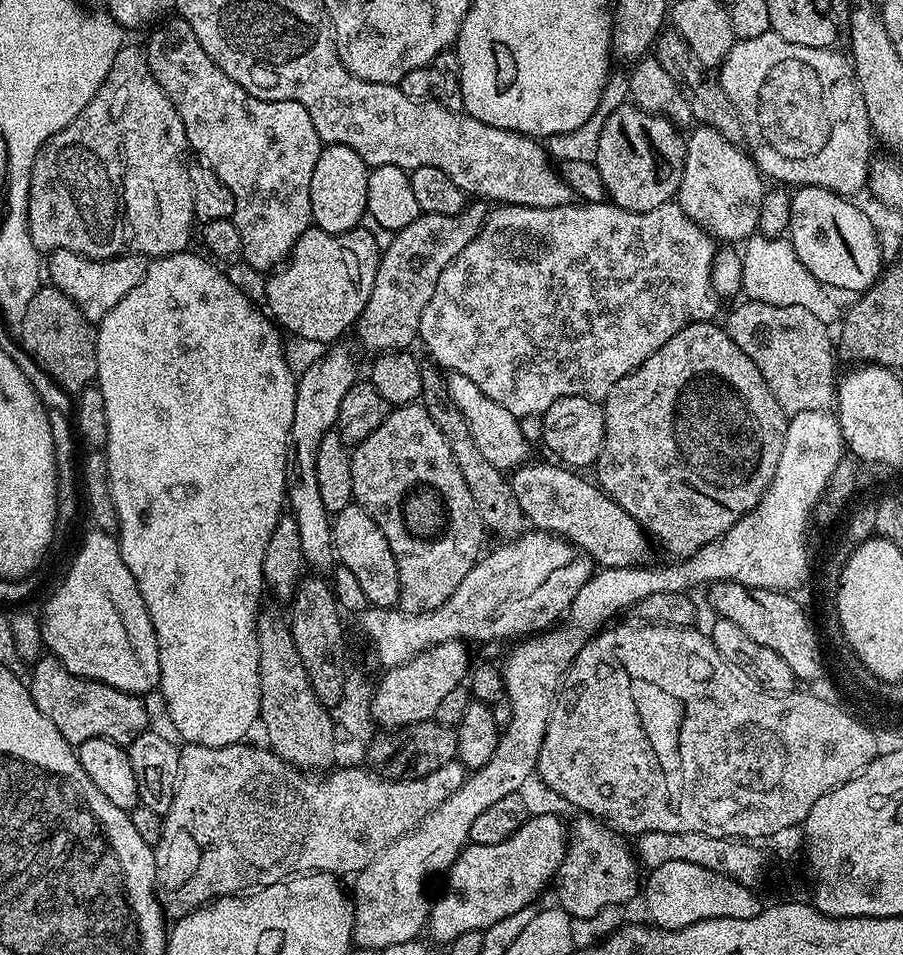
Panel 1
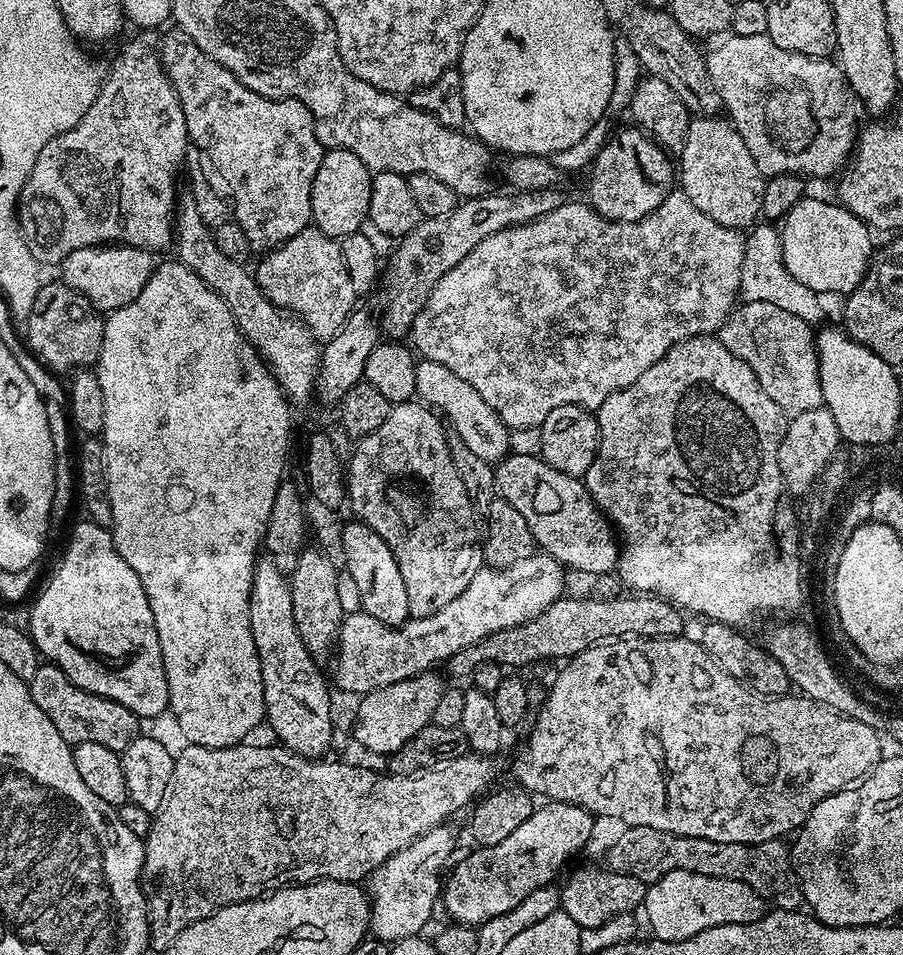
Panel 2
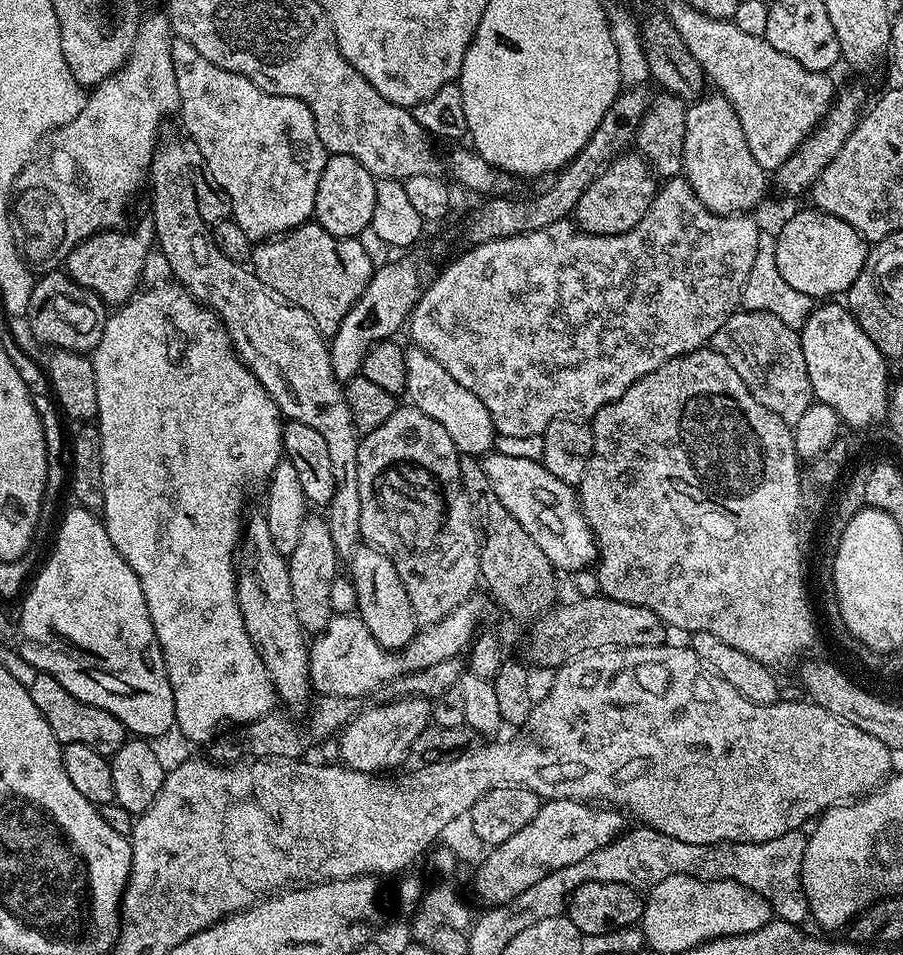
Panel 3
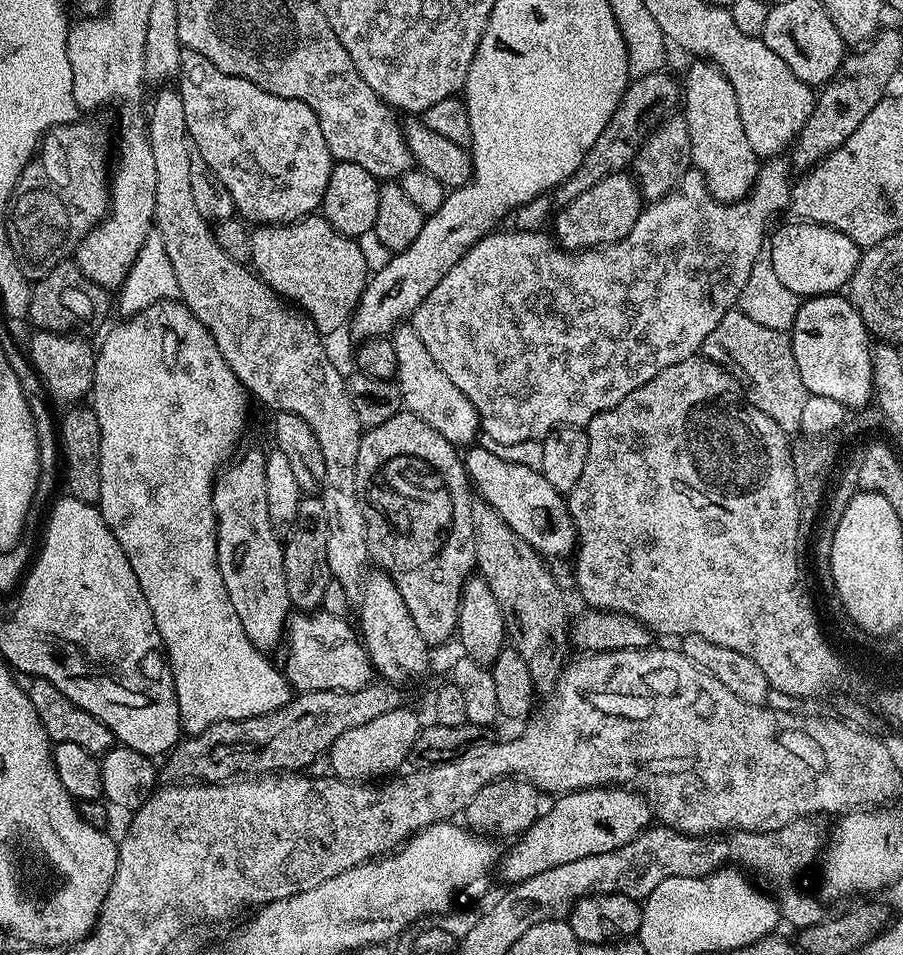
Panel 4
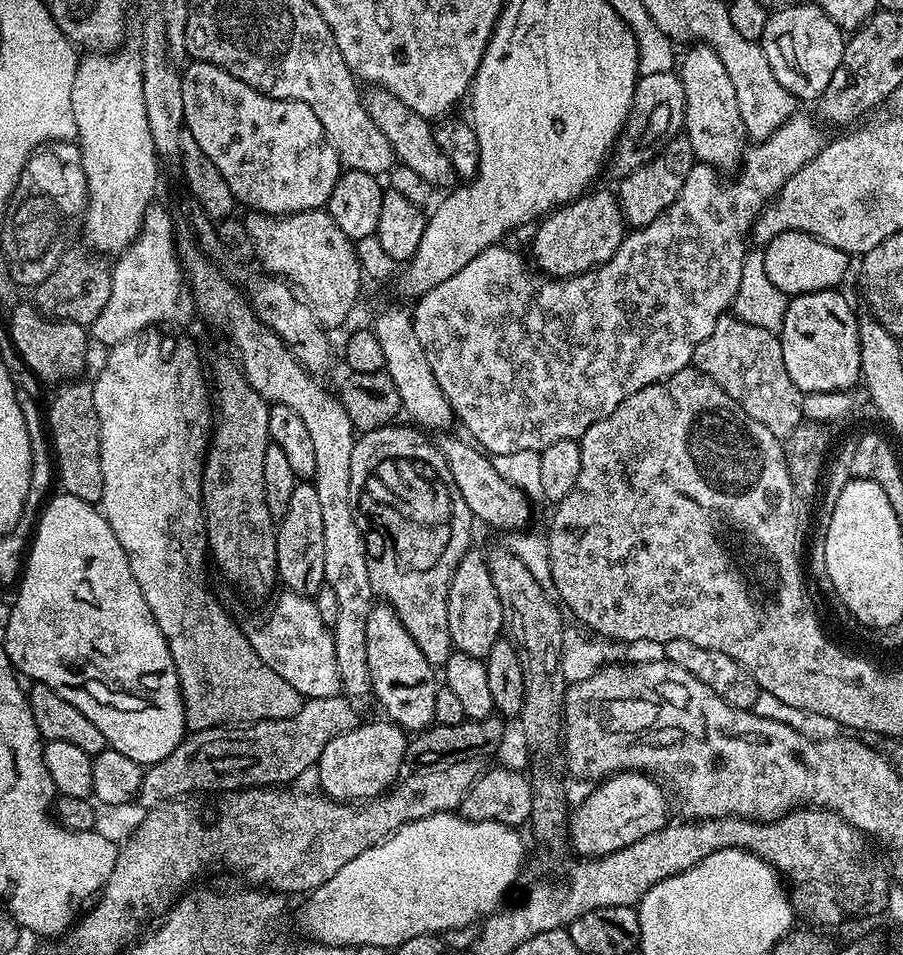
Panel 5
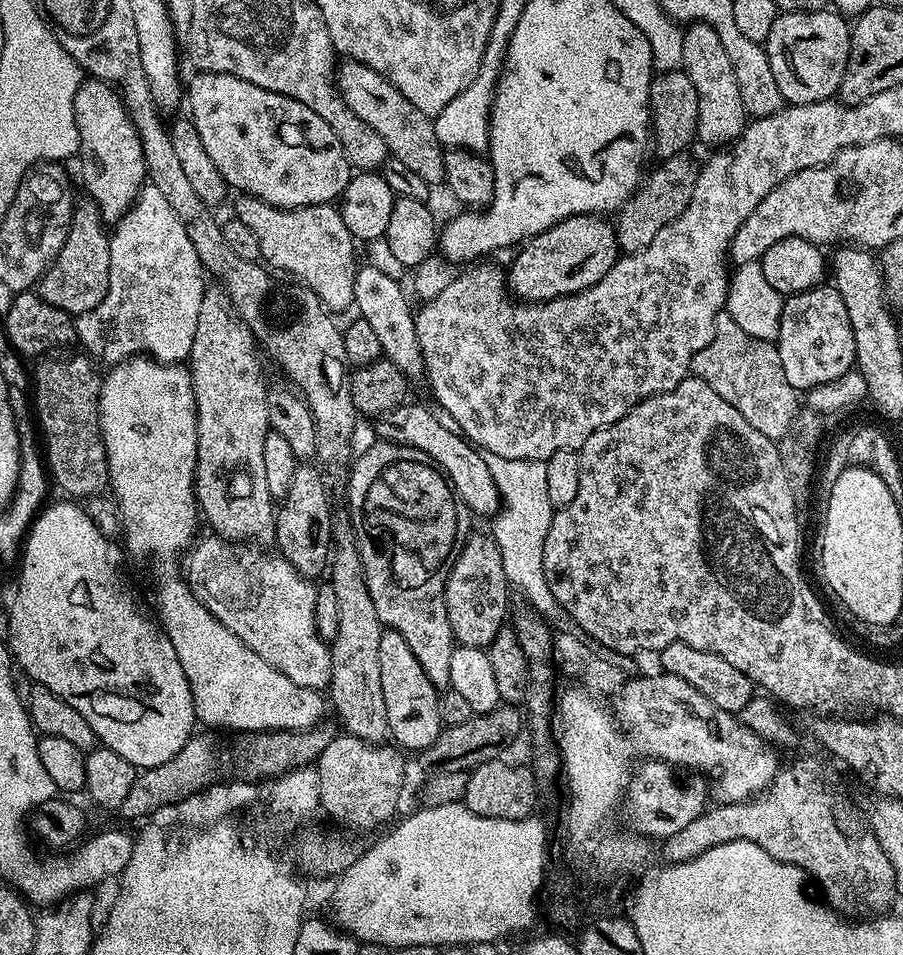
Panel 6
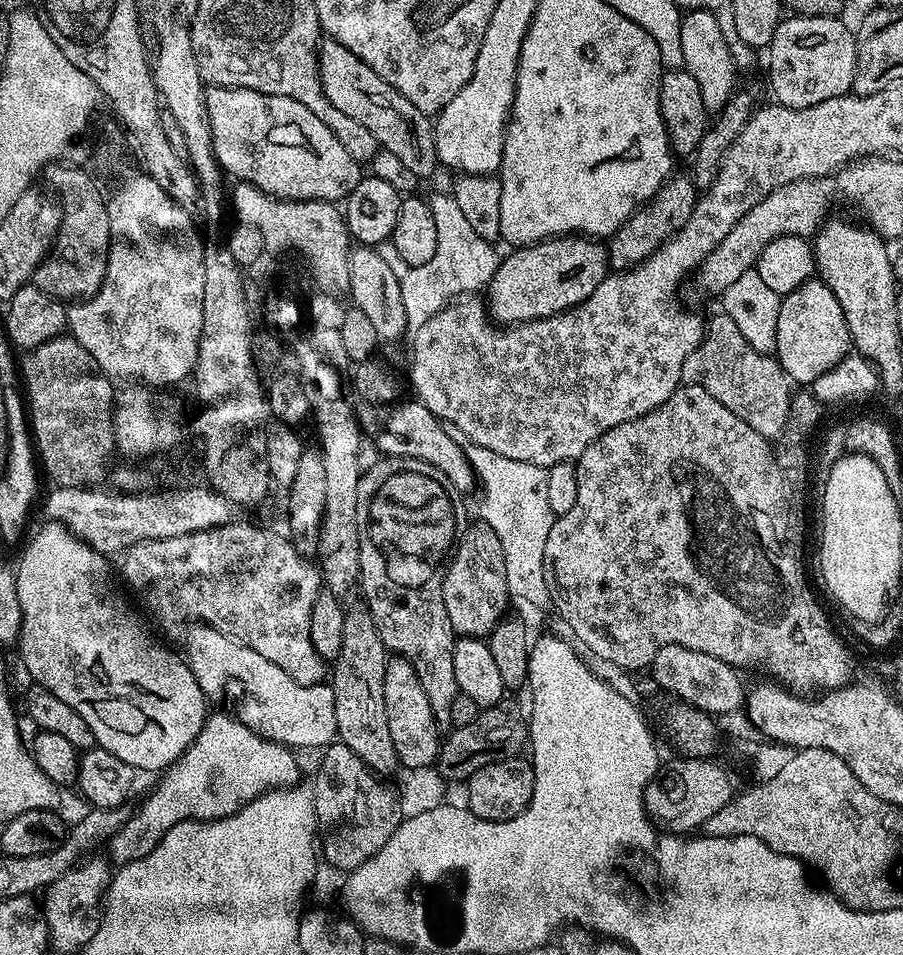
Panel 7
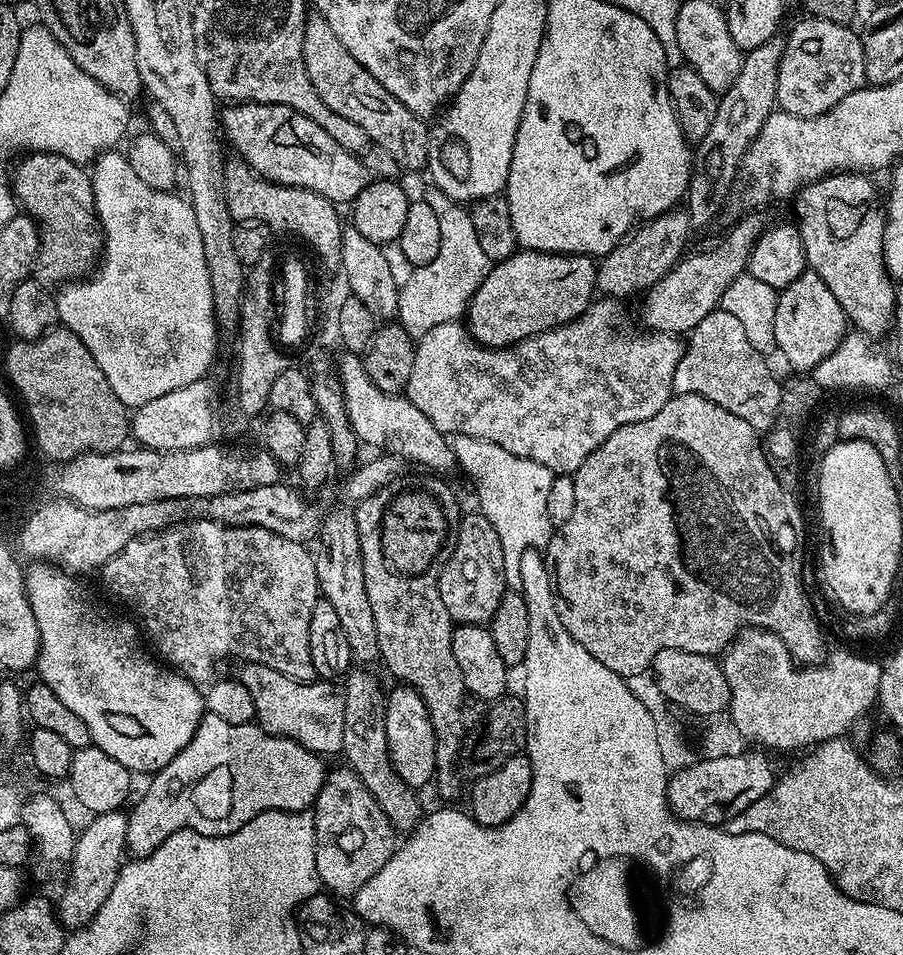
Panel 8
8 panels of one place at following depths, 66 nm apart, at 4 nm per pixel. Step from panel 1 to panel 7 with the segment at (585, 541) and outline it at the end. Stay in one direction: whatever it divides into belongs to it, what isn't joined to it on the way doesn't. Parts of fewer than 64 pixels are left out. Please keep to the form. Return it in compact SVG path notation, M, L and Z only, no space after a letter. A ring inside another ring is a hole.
M406 400L391 405L366 404L357 411L363 435L372 440L378 452L388 456L418 458L441 470L450 484L462 494L477 487L476 473L466 458L463 445L446 432L447 427L426 406L417 400Z

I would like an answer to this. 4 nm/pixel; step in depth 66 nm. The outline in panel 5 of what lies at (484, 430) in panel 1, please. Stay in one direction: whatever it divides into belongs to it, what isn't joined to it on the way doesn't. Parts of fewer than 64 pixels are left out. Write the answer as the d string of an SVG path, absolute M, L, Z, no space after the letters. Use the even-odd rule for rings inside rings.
M392 304L381 310L375 322L372 322L372 329L381 343L385 371L394 379L394 386L402 398L403 413L406 416L408 414L413 419L411 421L421 429L449 431L449 427L456 422L455 412L430 370L430 362L427 361L425 350L422 349L418 334L414 331L411 313L406 308L404 310Z

